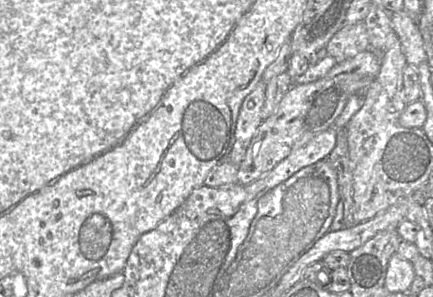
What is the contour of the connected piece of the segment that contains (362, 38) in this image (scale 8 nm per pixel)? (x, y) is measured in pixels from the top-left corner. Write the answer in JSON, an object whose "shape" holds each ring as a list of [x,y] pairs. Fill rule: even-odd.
{"shape":[[[364,21],[343,26],[326,45],[328,55],[334,57],[337,63],[367,49],[370,49],[370,43]]]}

